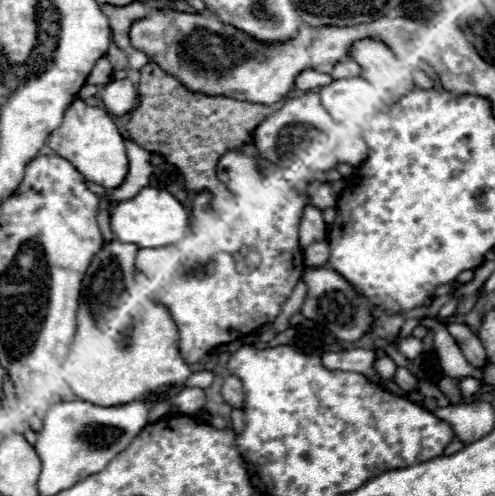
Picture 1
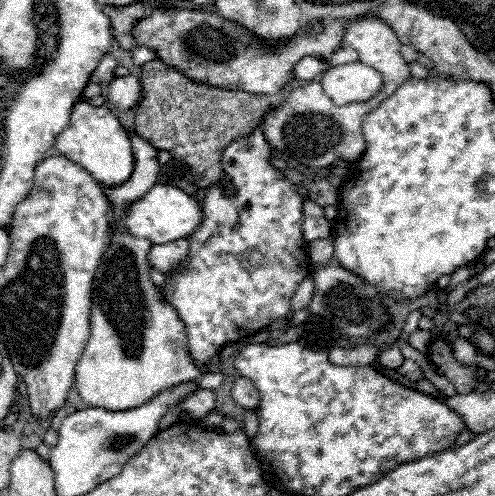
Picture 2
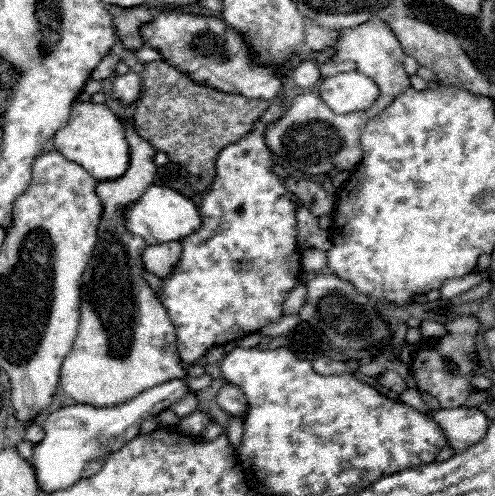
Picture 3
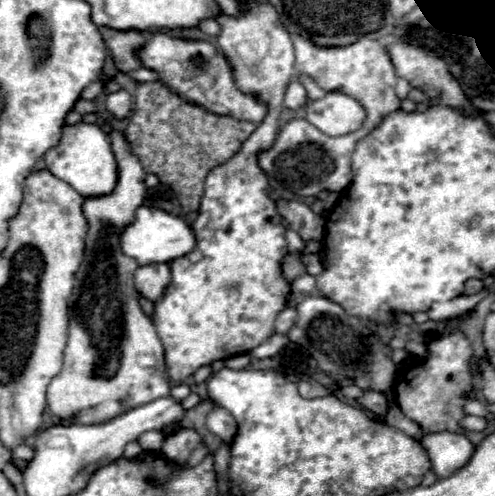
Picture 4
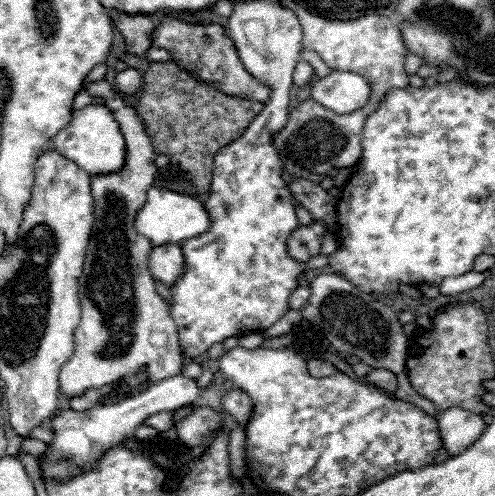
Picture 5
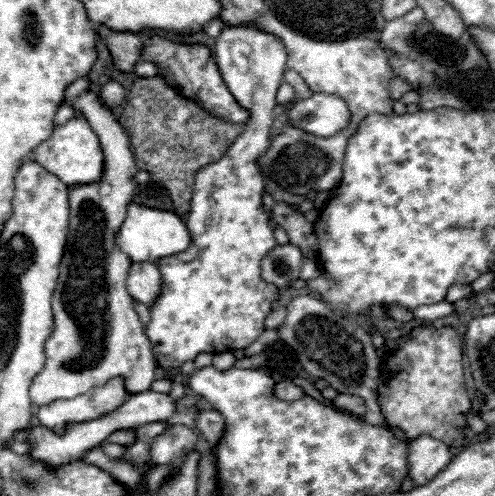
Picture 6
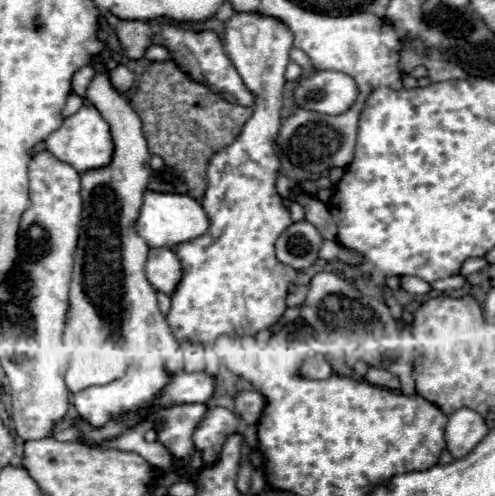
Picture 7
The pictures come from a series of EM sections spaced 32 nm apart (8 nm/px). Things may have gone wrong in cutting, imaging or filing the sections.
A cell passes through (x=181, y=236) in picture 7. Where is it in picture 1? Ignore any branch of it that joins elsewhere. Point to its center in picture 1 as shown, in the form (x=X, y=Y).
(x=153, y=218)

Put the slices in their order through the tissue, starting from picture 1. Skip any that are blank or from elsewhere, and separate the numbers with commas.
1, 2, 3, 4, 5, 6, 7

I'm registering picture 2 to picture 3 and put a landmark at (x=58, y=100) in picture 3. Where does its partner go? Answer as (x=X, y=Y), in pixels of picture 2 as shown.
(x=58, y=105)

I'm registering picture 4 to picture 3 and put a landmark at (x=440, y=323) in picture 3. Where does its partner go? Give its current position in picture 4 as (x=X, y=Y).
(x=428, y=347)

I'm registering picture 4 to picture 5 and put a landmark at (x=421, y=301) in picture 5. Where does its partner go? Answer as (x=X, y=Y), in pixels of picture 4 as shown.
(x=409, y=324)

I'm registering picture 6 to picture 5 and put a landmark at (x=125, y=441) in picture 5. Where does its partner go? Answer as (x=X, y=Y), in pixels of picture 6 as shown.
(x=94, y=455)

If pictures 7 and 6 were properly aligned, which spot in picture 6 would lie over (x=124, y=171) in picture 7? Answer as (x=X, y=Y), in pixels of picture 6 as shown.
(x=111, y=185)

